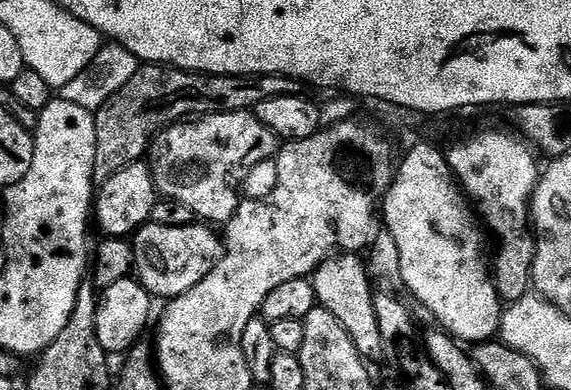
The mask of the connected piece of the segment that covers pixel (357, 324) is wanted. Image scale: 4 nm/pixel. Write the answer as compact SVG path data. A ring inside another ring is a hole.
M337 253L325 260L311 276L311 282L317 302L326 307L335 317L339 317L339 325L347 329L351 341L355 341L355 349L359 349L362 359L374 361L373 359L386 358L383 337L379 333L379 321L373 308L373 297L375 294L374 284L371 282L371 272L364 262L361 263L356 254Z

